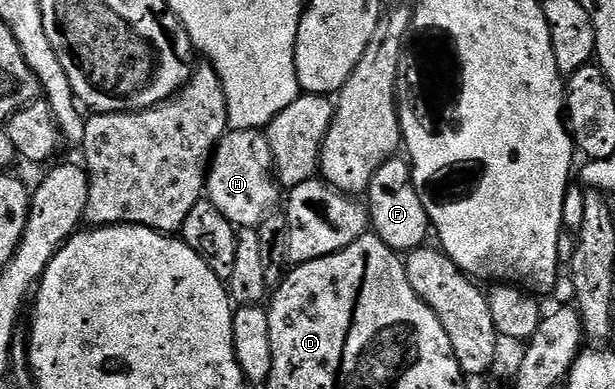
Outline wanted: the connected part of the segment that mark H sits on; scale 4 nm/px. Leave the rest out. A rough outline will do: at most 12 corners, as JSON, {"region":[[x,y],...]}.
{"region":[[229,130],[206,199],[240,229],[281,202],[263,130]]}

